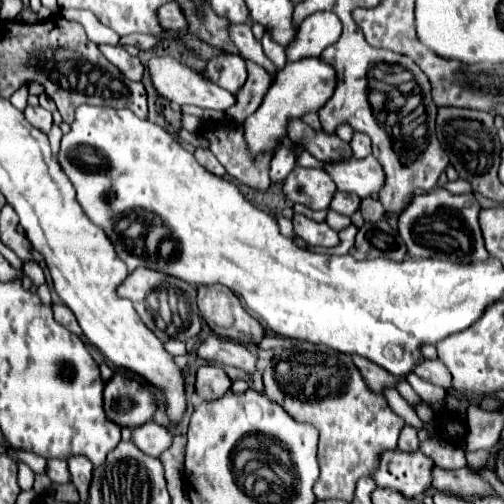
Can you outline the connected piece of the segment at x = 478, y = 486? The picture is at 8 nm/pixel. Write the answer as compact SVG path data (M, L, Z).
M434 466L432 468L432 488L438 492L448 492L456 494L460 498L478 498L478 496L490 496L492 488L488 482L472 472L470 468L460 468L460 470L444 470Z

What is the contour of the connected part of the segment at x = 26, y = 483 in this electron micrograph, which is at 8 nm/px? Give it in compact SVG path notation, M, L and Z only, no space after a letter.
M18 466L20 470L20 476L18 476L18 486L22 490L32 490L32 484L34 484L34 474L32 470L28 470L26 466Z

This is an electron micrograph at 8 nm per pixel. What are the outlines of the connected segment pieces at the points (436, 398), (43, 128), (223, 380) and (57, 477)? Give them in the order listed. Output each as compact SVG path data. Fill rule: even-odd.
M410 372L406 380L408 380L408 384L414 388L414 392L416 392L424 402L428 402L428 404L436 404L436 402L440 402L440 400L446 398L446 390L444 390L444 388L438 388L438 386L434 386L434 384L418 378L414 372Z
M26 108L24 110L24 116L26 116L26 120L34 126L34 128L38 128L40 132L44 132L44 134L48 134L50 132L50 128L52 128L52 114L48 112L48 110L44 110L44 108Z
M200 366L196 374L196 394L202 400L218 400L230 390L230 378L220 366Z
M50 458L48 466L46 466L46 474L54 484L66 484L70 482L70 474L68 474L68 464L66 460L60 458Z

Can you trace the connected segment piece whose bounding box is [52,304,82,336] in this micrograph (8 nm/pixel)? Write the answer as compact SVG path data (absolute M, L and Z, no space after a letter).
M54 304L52 310L54 310L54 320L56 320L58 324L62 324L64 328L68 328L70 332L74 332L74 334L78 334L78 336L82 334L82 330L80 330L80 326L78 326L72 310L68 310L68 306L64 306L64 304Z

